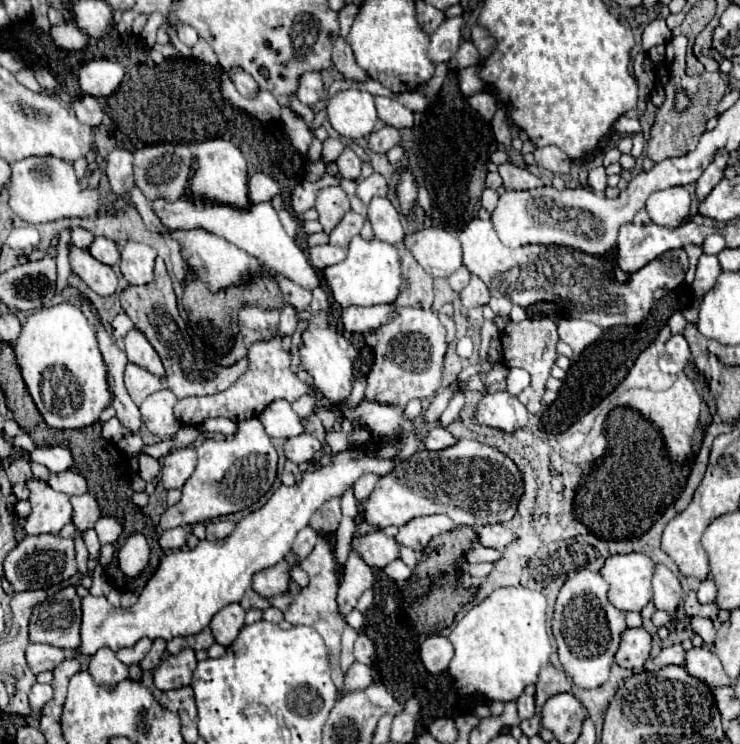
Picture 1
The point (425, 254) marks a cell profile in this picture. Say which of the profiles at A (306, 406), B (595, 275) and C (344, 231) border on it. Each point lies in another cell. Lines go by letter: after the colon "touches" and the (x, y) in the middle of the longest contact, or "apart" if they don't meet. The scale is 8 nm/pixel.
A: apart
B: touches (461, 247)
C: apart

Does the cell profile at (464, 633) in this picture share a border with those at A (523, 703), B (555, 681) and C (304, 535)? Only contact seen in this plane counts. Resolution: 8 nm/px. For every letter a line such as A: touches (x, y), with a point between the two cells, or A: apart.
A: touches (523, 692)
B: touches (539, 672)
C: apart

